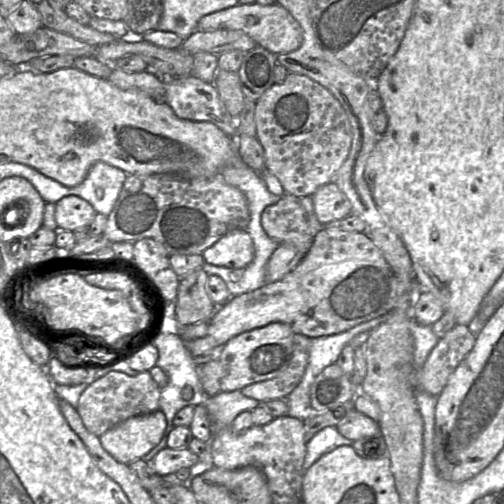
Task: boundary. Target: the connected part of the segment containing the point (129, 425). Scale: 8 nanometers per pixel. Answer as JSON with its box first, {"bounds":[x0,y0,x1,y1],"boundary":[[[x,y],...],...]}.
{"bounds":[99,410,167,464],"boundary":[[[156,410],[130,417],[99,438],[103,448],[118,462],[131,464],[142,459],[161,441],[167,427],[165,414]]]}

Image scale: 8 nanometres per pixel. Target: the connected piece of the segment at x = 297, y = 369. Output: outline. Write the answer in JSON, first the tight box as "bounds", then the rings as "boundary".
{"bounds":[241,334,310,403],"boundary":[[[294,334],[292,356],[283,373],[273,379],[248,385],[241,389],[241,393],[260,403],[286,399],[304,375],[309,358],[309,341],[310,338],[304,335]]]}

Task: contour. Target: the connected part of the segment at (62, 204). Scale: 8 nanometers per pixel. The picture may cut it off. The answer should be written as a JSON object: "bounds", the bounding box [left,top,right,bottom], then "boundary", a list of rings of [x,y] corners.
{"bounds":[55,195,97,231],"boundary":[[[69,195],[55,203],[55,220],[59,230],[75,231],[88,227],[97,212],[85,199]]]}

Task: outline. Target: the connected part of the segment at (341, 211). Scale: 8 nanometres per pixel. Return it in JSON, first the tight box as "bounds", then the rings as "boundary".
{"bounds":[311,181,352,225],"boundary":[[[334,181],[320,186],[311,197],[315,215],[322,225],[343,219],[352,213],[349,199]]]}

